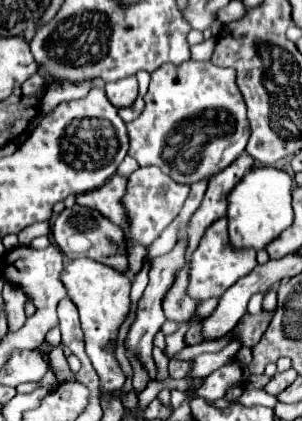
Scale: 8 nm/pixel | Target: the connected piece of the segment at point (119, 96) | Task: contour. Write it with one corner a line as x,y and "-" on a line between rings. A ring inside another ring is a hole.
126,77
106,85
106,97
116,107
130,107
132,101
138,97
138,81
136,77

